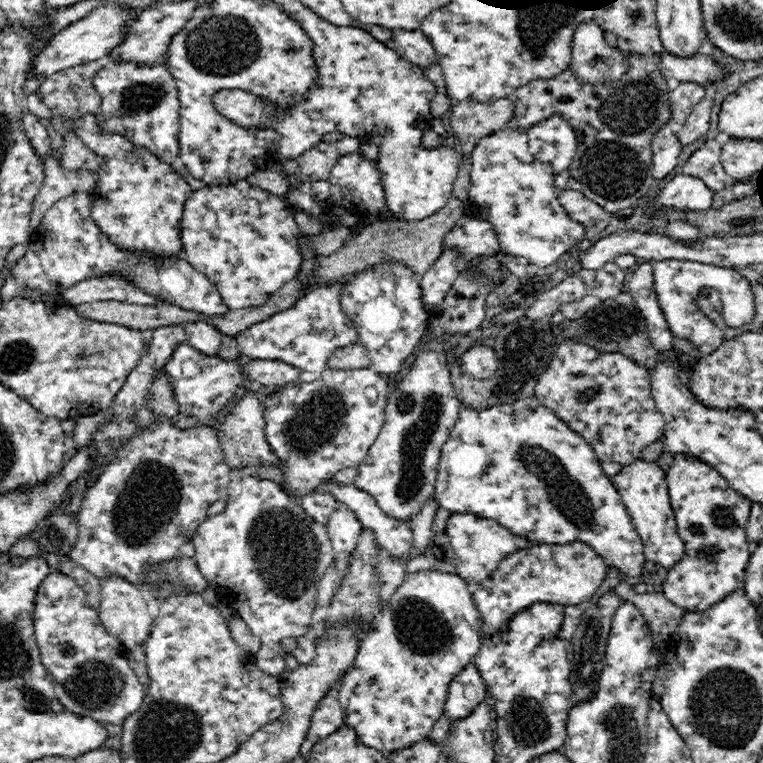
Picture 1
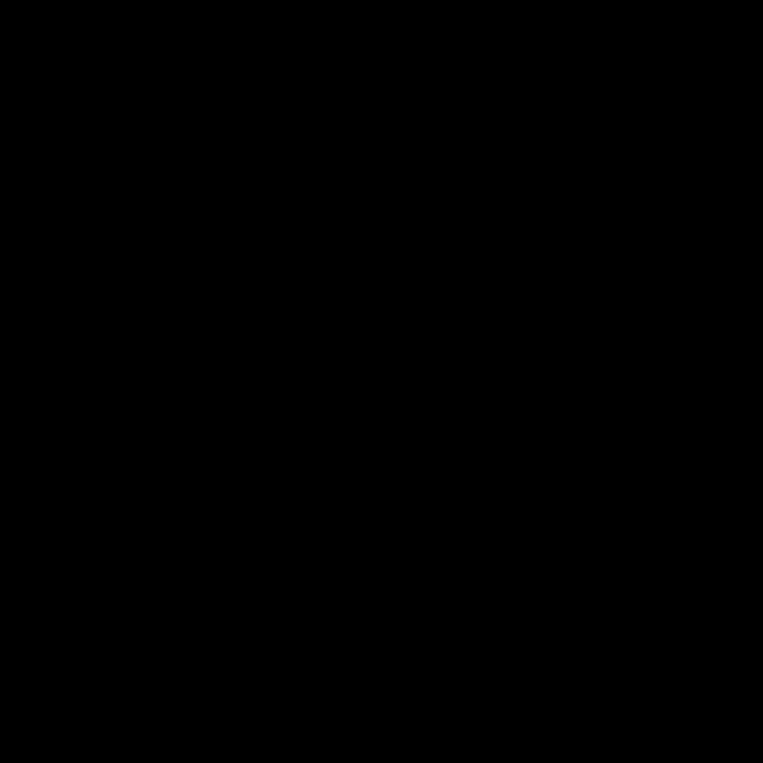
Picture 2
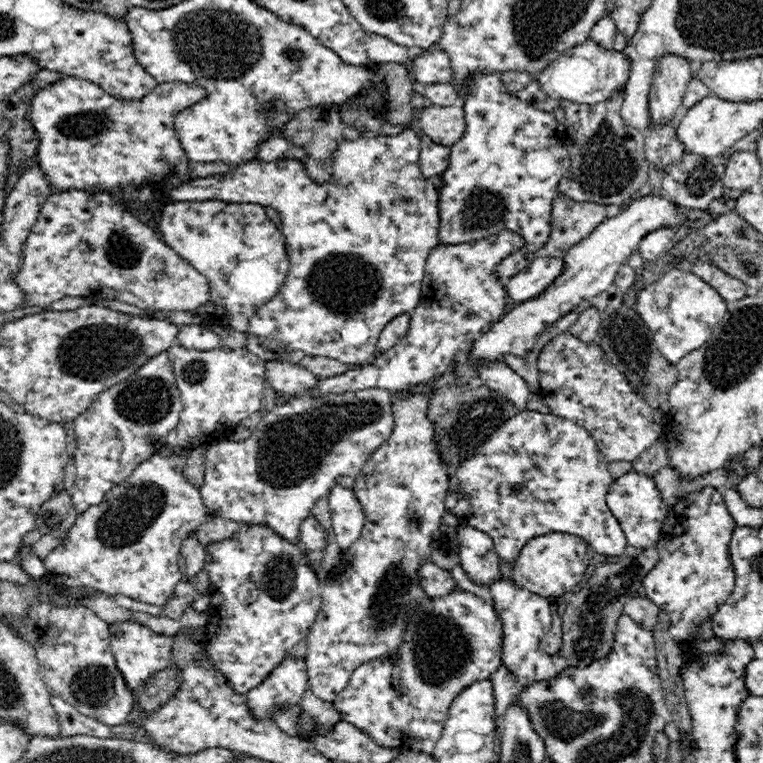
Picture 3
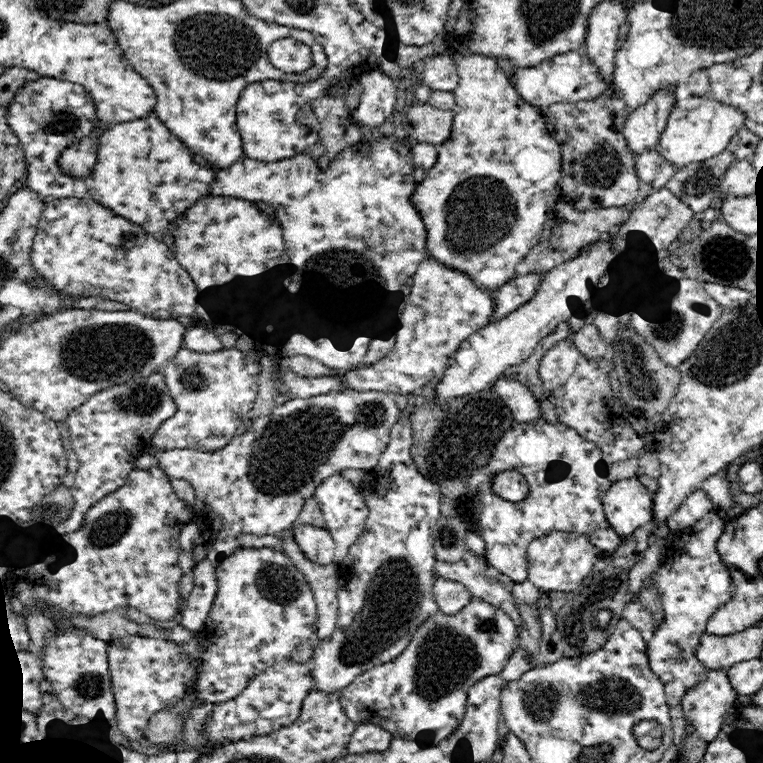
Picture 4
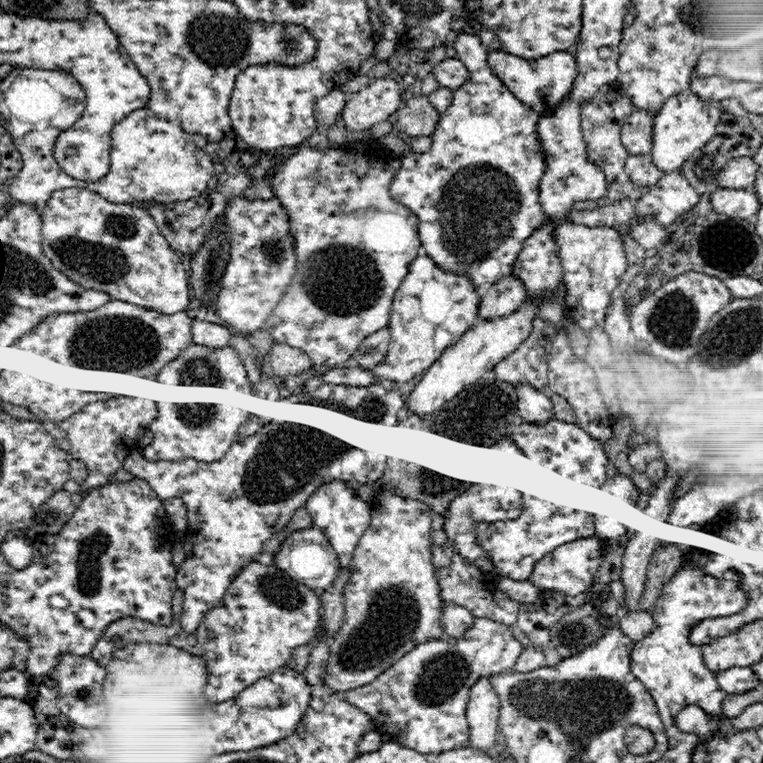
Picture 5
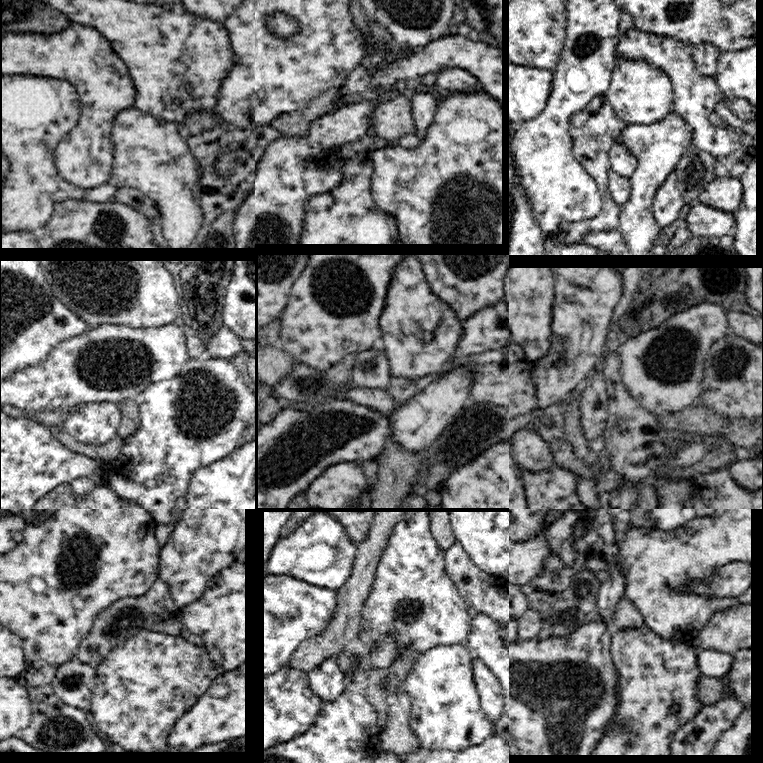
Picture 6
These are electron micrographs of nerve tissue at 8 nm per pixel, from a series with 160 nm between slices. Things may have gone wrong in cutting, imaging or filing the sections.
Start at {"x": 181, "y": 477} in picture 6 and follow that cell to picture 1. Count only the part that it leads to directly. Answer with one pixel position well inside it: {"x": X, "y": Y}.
{"x": 203, "y": 385}

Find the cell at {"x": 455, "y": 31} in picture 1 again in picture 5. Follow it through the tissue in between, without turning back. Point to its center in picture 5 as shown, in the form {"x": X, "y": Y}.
{"x": 537, "y": 12}

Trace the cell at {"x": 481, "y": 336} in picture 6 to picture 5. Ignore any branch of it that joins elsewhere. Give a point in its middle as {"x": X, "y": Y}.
{"x": 509, "y": 295}

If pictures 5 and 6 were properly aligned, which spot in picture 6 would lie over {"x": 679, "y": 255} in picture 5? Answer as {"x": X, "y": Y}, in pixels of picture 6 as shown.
{"x": 673, "y": 282}

